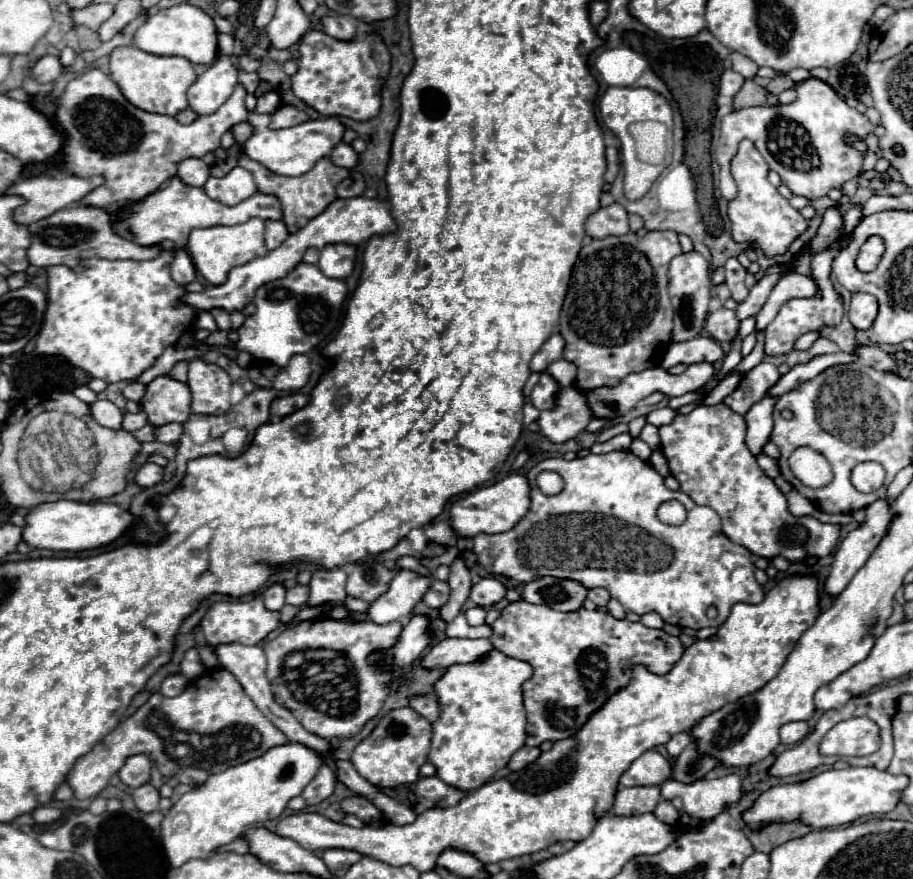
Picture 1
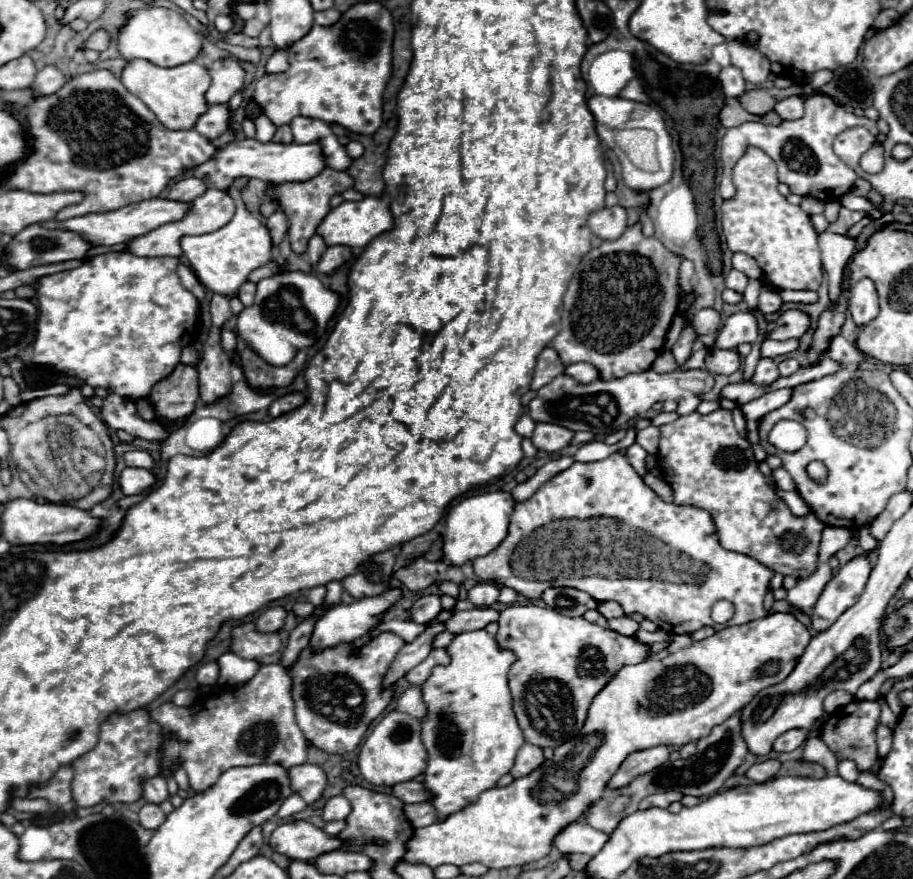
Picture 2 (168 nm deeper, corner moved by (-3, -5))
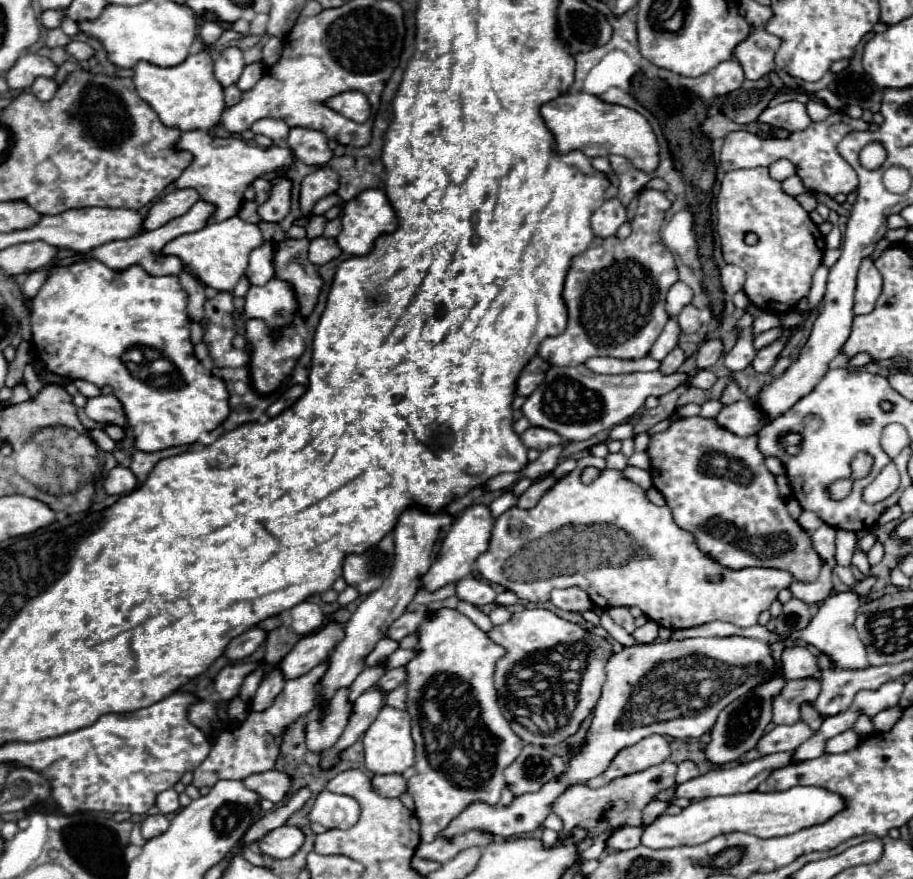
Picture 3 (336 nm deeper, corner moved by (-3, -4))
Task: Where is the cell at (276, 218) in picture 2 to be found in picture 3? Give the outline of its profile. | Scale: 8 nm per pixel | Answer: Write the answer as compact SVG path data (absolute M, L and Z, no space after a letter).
M277 176L271 180L271 194L267 202L257 206L257 214L265 222L281 222L291 208L291 188L293 182L287 176Z

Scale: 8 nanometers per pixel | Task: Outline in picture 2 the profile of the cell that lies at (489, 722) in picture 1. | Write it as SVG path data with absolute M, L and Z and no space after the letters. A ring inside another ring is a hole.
M469 631L459 633L453 643L447 647L451 655L451 663L447 667L435 667L431 677L423 683L423 701L427 703L427 717L423 723L423 745L429 753L429 763L425 769L425 787L435 793L433 807L439 813L439 819L449 817L451 813L475 803L479 795L497 785L499 777L509 773L515 763L515 755L519 747L525 743L523 731L519 731L519 723L515 719L515 711L511 707L511 691L507 687L507 671L511 663L515 663L515 653L501 649L487 631ZM451 719L451 751L445 751L439 745L439 721Z

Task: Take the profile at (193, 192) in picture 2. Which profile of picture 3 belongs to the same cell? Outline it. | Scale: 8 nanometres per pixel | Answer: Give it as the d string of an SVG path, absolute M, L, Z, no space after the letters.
M191 188L187 190L173 190L171 194L163 196L161 200L157 200L153 204L153 208L149 210L147 218L143 220L143 230L141 232L149 232L155 228L161 228L163 224L171 222L173 218L179 218L183 214L189 212L189 208L199 200L199 194Z

